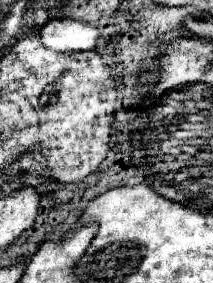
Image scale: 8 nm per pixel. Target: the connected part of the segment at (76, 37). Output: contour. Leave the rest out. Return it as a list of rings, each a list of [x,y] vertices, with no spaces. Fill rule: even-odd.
[[[52,20],[42,30],[42,44],[56,52],[72,52],[72,50],[96,50],[100,38],[100,28],[88,22],[78,20]]]

